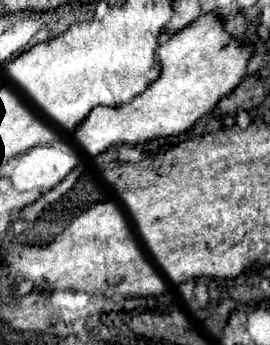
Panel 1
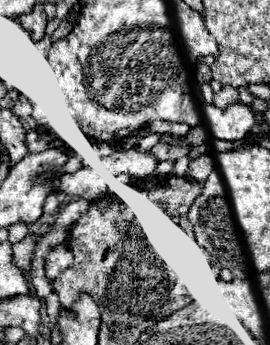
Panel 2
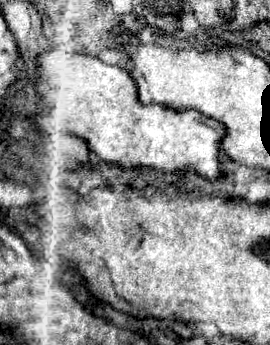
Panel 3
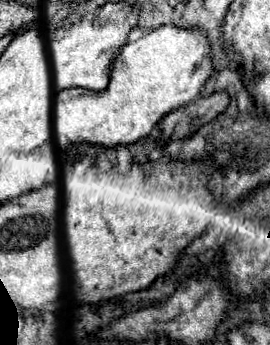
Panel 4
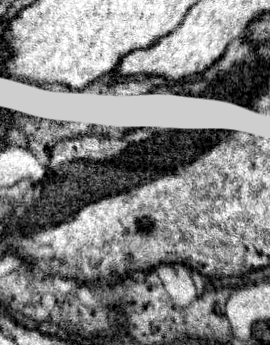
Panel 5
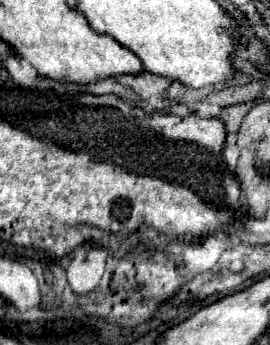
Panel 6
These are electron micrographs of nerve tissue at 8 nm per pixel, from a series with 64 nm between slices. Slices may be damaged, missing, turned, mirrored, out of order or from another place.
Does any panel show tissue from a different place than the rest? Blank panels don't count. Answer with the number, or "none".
2

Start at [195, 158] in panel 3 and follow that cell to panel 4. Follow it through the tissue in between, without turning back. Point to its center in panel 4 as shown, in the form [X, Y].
[167, 69]

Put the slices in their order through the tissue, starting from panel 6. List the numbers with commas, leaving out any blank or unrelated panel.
6, 5, 1, 4, 3

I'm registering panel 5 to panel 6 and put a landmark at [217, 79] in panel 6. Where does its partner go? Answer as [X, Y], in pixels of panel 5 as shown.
[57, 67]

